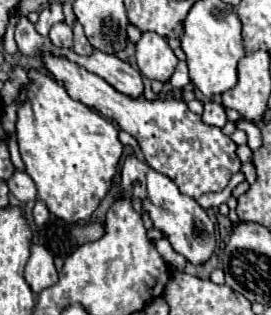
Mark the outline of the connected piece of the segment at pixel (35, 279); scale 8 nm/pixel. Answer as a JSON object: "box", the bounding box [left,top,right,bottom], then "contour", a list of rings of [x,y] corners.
{"box":[26,246,58,292],"contour":[[[32,246],[32,256],[26,264],[26,282],[32,292],[42,292],[58,282],[58,272],[54,268],[54,258],[44,246]]]}

